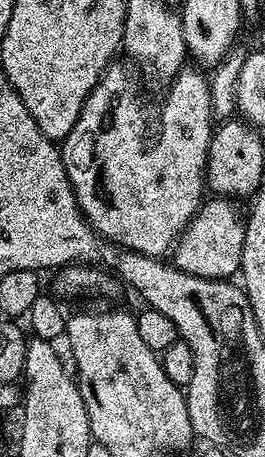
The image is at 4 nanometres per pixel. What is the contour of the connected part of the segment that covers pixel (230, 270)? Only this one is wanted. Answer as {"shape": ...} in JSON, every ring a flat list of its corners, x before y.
{"shape":[[211,196,200,205,191,223,173,247,173,265,189,276,209,280,231,280,240,273,241,252,245,244,245,218,234,201,226,196]]}

